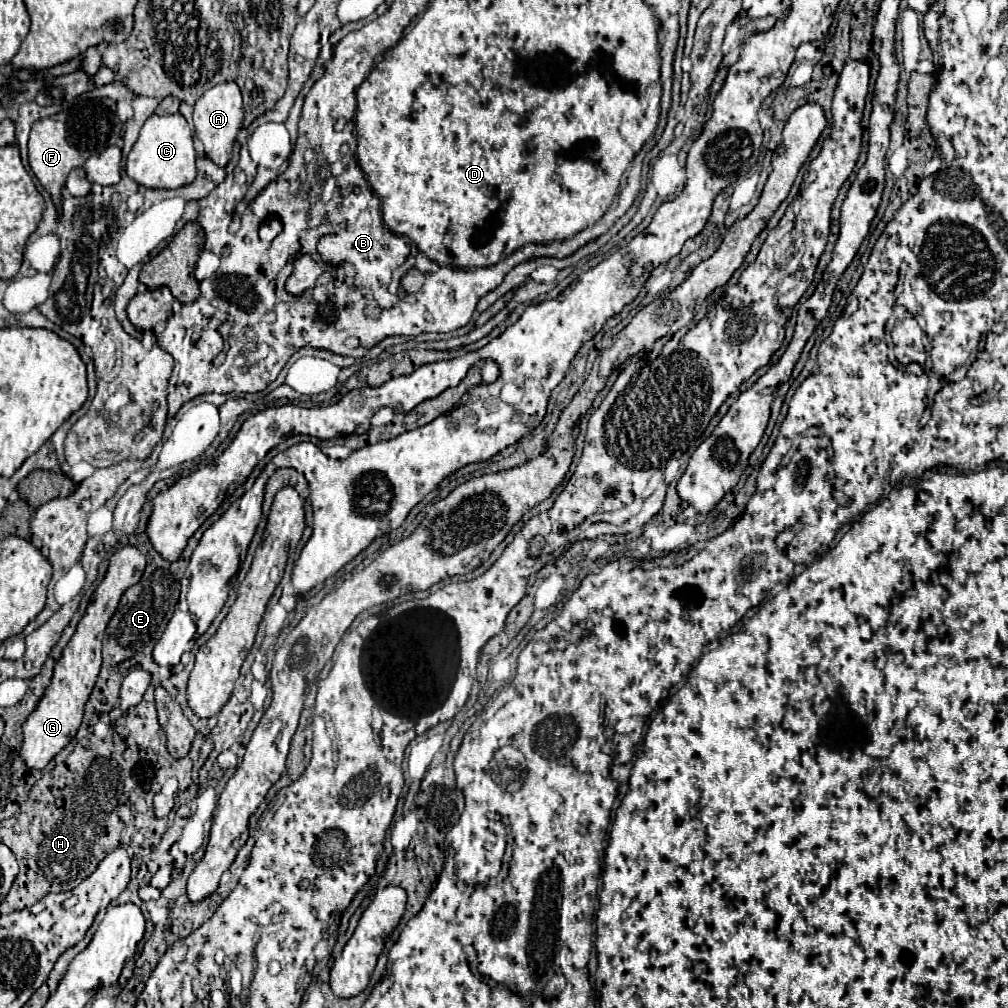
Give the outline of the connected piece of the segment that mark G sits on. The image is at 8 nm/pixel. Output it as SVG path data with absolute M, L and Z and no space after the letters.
M134 546L118 548L112 554L104 580L96 586L96 590L92 594L92 600L90 600L82 620L78 622L76 632L72 634L70 642L62 650L60 660L54 666L50 686L46 688L44 696L40 698L36 710L22 724L24 744L22 744L22 750L20 750L20 758L28 768L42 770L76 736L76 732L82 724L84 704L86 704L86 700L88 700L88 696L90 696L90 692L96 684L98 672L100 672L100 662L102 662L102 652L100 650L102 650L104 630L106 630L112 614L116 612L116 606L118 606L124 590L134 586L140 580L142 572L144 572L144 566L146 566L146 558Z

